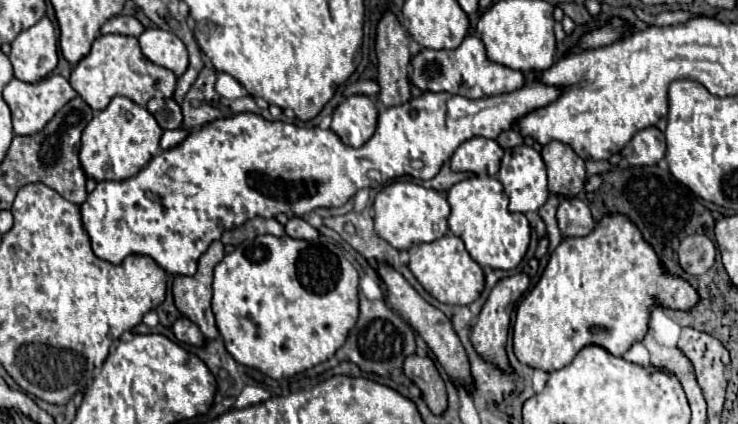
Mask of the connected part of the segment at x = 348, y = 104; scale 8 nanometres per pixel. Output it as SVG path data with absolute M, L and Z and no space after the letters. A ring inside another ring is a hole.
M348 96L332 114L330 130L352 148L360 148L376 130L378 110L368 96Z

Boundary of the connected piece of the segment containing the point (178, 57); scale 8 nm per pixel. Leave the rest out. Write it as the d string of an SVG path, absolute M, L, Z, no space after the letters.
M148 28L138 40L142 54L148 60L172 70L176 76L182 76L186 72L188 52L176 34L170 34L160 28Z

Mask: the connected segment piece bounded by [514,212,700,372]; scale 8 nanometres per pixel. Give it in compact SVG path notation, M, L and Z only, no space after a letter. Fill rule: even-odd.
M604 214L588 236L564 238L550 254L538 284L516 310L514 354L522 364L544 372L568 366L588 344L622 356L646 336L650 306L686 312L698 302L700 296L690 282L662 270L658 254L628 216Z

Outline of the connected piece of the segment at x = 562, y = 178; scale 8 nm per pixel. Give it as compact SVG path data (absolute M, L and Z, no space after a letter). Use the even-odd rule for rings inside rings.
M554 140L542 148L542 158L548 168L548 190L558 196L578 196L584 190L586 168L584 160L566 144Z

